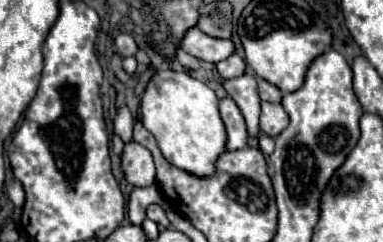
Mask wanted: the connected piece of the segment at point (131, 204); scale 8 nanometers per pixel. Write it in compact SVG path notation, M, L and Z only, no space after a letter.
M158 184L148 186L148 188L134 188L128 200L128 218L132 224L142 224L142 220L146 218L146 206L150 206L150 202L160 202L162 200L162 190Z

